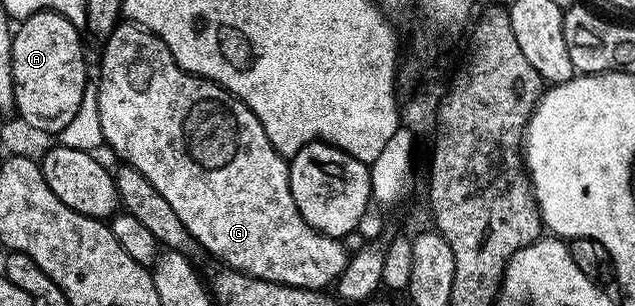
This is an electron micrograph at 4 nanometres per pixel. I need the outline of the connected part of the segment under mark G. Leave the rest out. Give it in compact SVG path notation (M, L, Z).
M120 21L102 46L104 48L103 56L99 60L97 108L101 108L103 141L108 147L111 145L123 157L122 161L126 165L132 166L157 188L161 196L165 198L166 203L181 218L181 223L196 239L200 247L206 252L208 250L213 257L220 258L220 263L226 264L234 270L239 270L241 273L251 274L253 277L264 278L267 281L313 290L323 290L334 284L345 268L349 257L348 250L340 239L330 238L327 234L322 234L320 230L314 230L301 216L301 212L293 200L288 159L283 158L273 148L261 120L257 120L255 113L240 98L233 97L222 86L215 82L208 82L207 79L199 77L198 74L189 74L186 70L183 70L177 64L177 60L173 60L173 52L169 52L165 40L161 40L151 30L147 30L135 22Z

